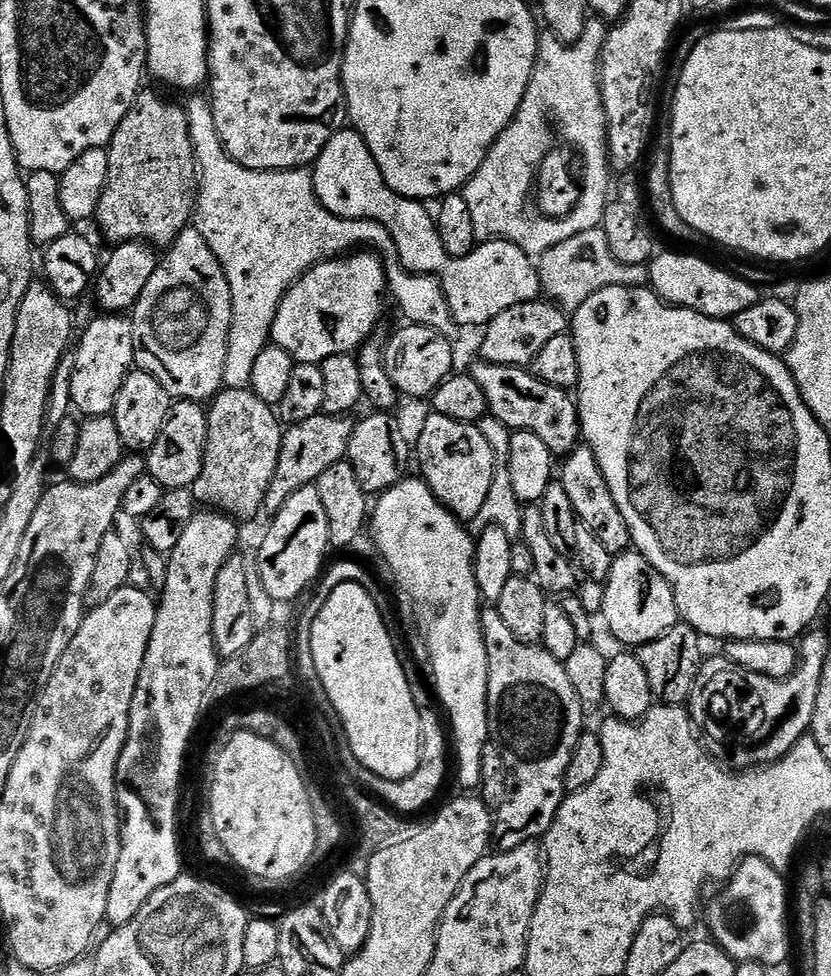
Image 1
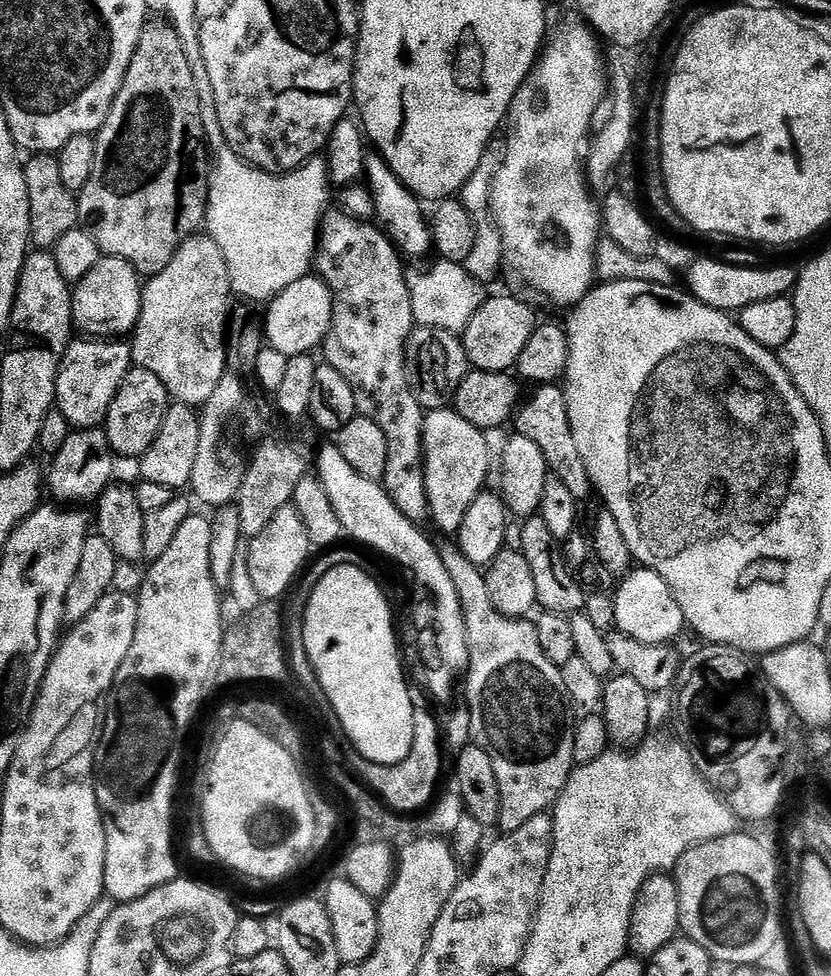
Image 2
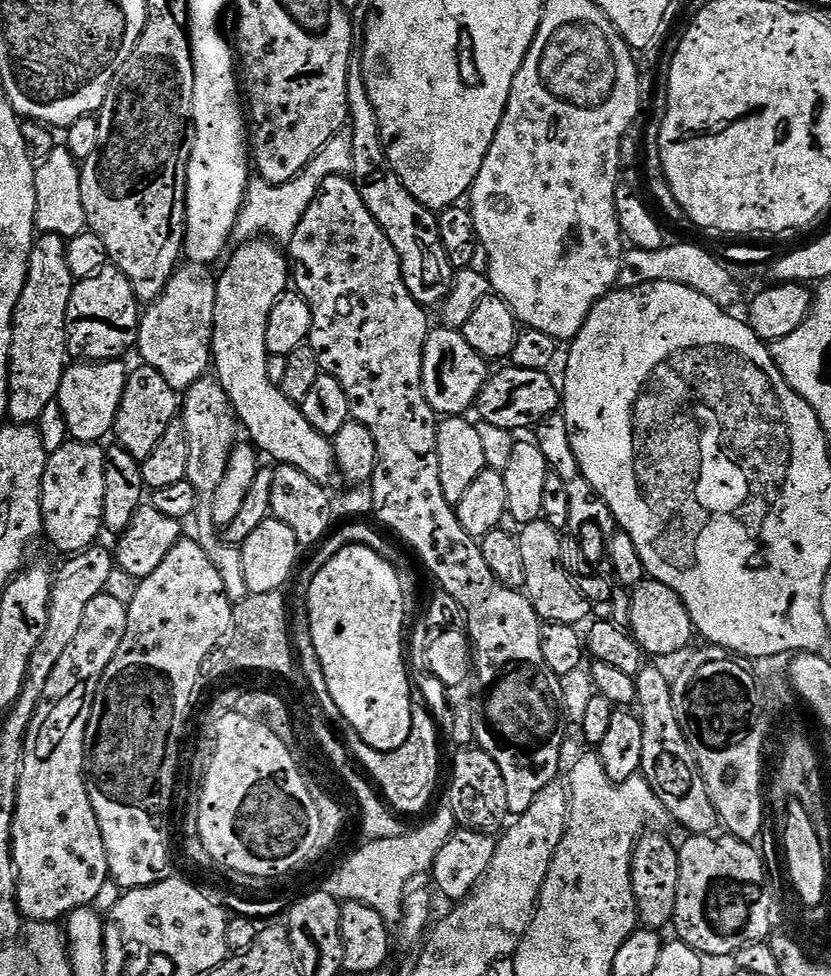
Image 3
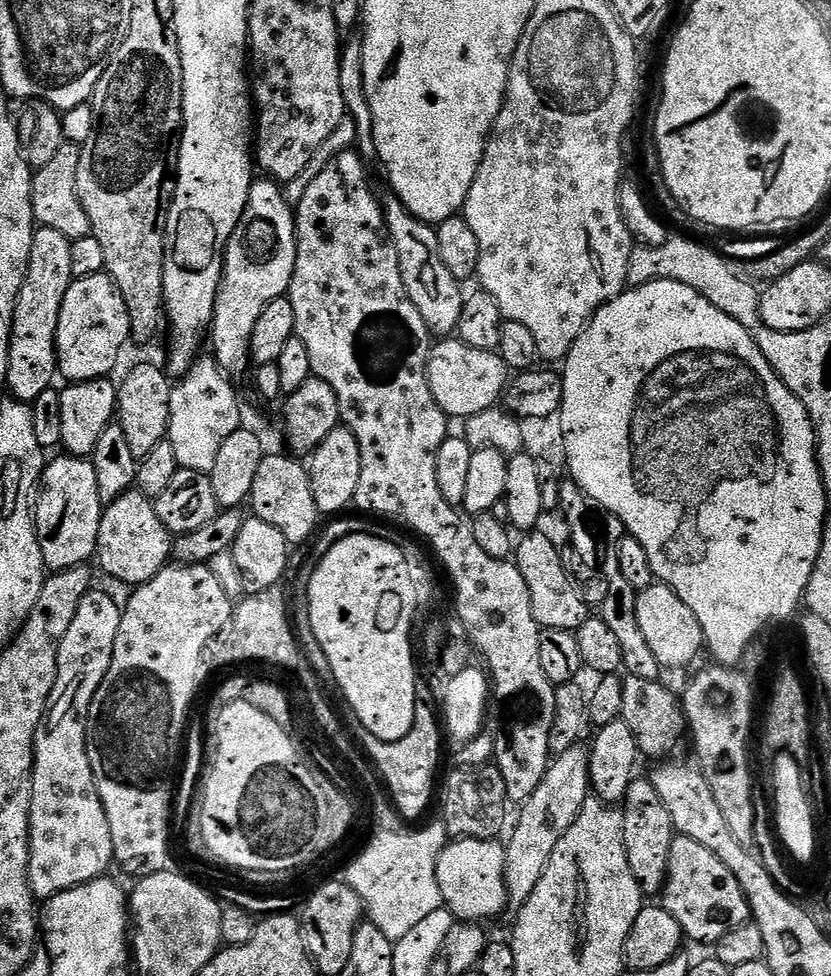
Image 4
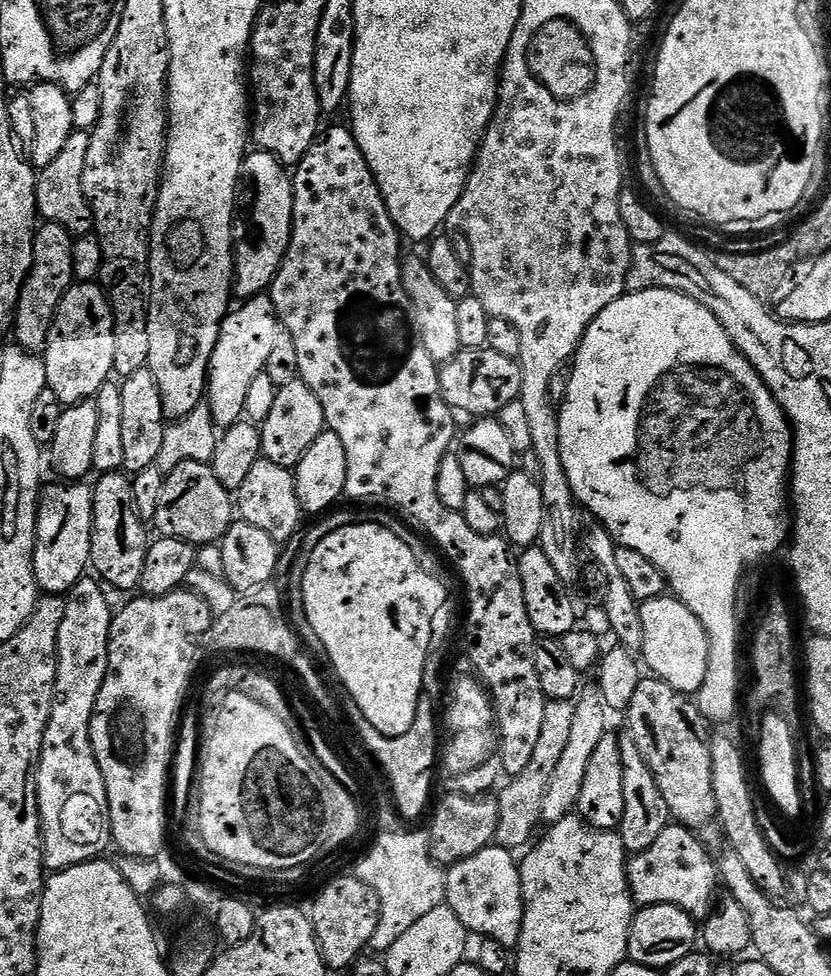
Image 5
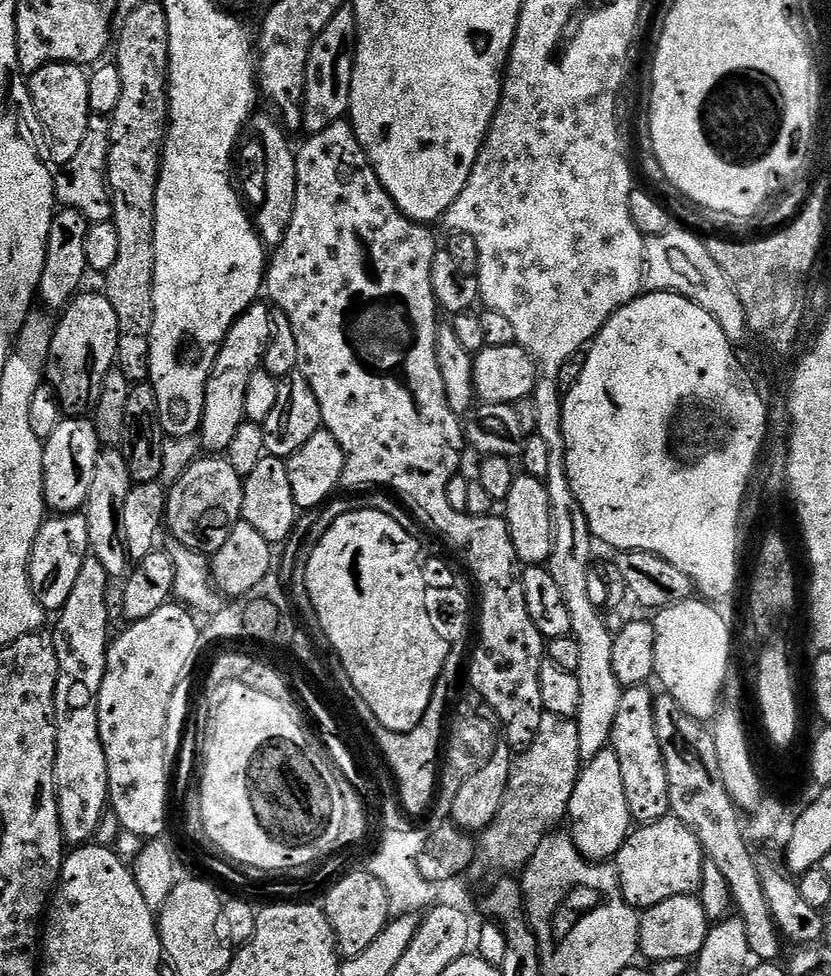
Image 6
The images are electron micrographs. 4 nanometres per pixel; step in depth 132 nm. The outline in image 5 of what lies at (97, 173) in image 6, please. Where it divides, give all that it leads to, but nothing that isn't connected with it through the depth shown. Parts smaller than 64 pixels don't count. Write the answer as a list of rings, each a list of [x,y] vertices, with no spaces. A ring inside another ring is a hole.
[[[84,130],[73,131],[72,137],[62,146],[62,154],[50,162],[50,166],[39,169],[36,177],[36,206],[39,215],[49,224],[62,226],[67,232],[73,234],[88,234],[93,231],[94,221],[92,219],[92,208],[84,193],[84,171],[86,170],[86,156],[90,154],[91,135]]]

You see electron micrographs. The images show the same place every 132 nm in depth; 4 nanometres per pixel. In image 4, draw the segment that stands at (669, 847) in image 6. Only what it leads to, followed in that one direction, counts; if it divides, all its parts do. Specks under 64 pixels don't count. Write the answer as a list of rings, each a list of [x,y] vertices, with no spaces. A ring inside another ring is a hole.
[[[677,835],[673,839],[663,896],[662,906],[676,919],[689,941],[715,945],[728,932],[750,920],[746,894],[742,894],[738,878],[734,878],[734,874],[730,874],[730,870],[726,870],[726,866],[722,866],[722,862],[718,862],[710,850],[706,850],[706,846],[698,846],[694,838]]]

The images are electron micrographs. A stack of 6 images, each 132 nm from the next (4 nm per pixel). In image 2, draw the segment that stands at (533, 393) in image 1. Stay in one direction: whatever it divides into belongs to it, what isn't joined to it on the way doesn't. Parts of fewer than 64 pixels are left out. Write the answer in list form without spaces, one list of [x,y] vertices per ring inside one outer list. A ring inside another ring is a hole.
[[[540,386],[533,392],[536,393],[529,400],[527,397],[515,413],[515,431],[538,445],[538,450],[542,450],[542,458],[546,458],[548,463],[549,473],[557,476],[576,500],[587,501],[587,496],[591,497],[594,492],[592,479],[586,470],[586,462],[582,462],[582,454],[578,454],[578,445],[574,443],[574,430],[570,430],[570,414],[563,387]]]

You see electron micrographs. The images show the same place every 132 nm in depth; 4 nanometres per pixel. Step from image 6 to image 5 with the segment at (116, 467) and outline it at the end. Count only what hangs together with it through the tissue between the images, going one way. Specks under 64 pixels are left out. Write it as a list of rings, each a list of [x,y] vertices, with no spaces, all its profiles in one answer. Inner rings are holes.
[[[123,471],[105,472],[92,488],[92,559],[91,567],[100,580],[118,586],[124,593],[132,594],[139,589],[142,578],[142,565],[146,562],[146,550],[150,535],[146,522],[138,514],[131,479]]]

